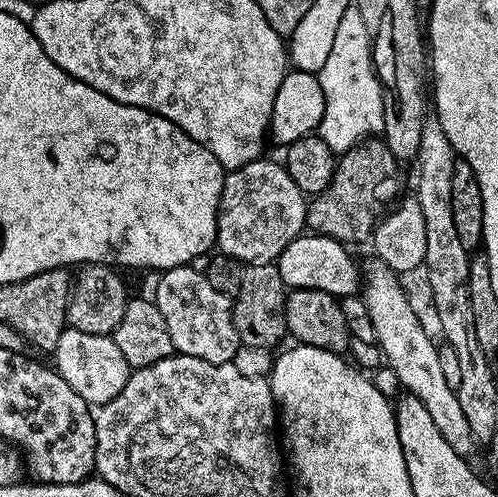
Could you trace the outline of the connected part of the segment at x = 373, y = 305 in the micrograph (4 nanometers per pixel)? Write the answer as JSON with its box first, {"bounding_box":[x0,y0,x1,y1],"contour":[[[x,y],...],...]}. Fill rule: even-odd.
{"bounding_box":[363,260,475,458],"contour":[[[370,260],[369,266],[363,269],[363,300],[367,312],[371,314],[371,323],[375,326],[377,336],[376,346],[381,351],[381,356],[399,375],[399,383],[404,392],[415,395],[423,407],[427,407],[435,427],[443,434],[443,439],[455,447],[460,457],[468,458],[469,452],[475,448],[471,435],[471,427],[467,427],[467,418],[463,415],[463,407],[459,407],[457,391],[443,379],[443,370],[439,363],[439,345],[429,338],[423,322],[417,318],[405,289],[401,286],[402,278],[394,273],[381,261]]]}

